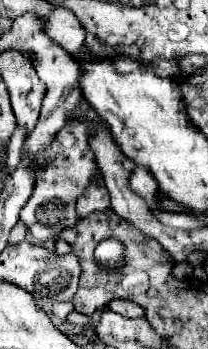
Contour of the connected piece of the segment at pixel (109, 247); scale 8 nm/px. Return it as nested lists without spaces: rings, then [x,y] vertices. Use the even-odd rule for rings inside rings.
[[[105,238],[97,244],[94,250],[95,259],[103,264],[111,264],[117,266],[123,262],[123,247],[117,247],[117,240],[113,238]]]

